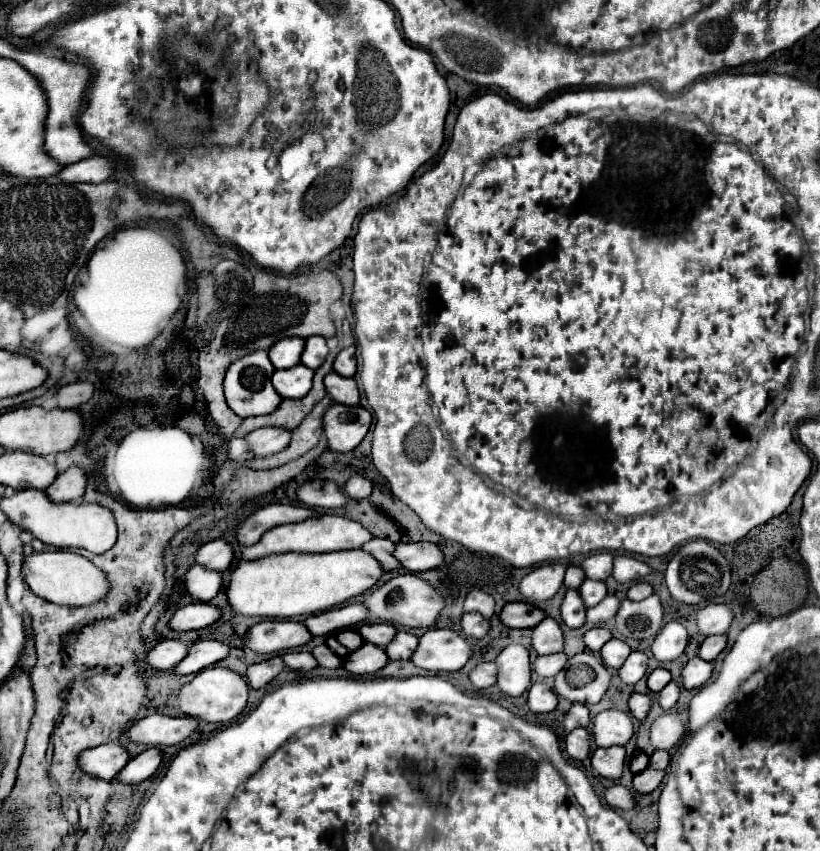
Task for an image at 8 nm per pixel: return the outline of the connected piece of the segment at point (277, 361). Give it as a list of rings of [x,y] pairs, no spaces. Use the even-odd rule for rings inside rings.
[[[289,337],[277,341],[269,349],[269,359],[275,369],[291,369],[293,365],[301,363],[301,353],[303,353],[305,341],[301,337]]]

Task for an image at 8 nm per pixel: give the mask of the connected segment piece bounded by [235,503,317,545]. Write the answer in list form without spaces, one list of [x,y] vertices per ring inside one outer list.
[[[271,503],[265,505],[257,511],[253,511],[243,523],[237,525],[235,529],[235,539],[241,545],[253,545],[255,541],[261,539],[261,535],[277,525],[285,523],[299,523],[305,521],[307,517],[315,517],[317,511],[311,511],[307,507],[297,507],[297,505],[283,505],[283,503]]]

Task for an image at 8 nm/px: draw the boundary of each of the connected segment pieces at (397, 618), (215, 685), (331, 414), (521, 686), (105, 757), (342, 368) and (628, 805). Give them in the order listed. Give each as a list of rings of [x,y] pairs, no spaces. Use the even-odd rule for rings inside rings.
[[[405,573],[405,575],[397,575],[389,579],[381,587],[377,587],[373,593],[369,593],[363,599],[363,605],[369,611],[369,617],[367,617],[369,621],[377,619],[383,623],[393,623],[403,627],[431,627],[435,625],[445,601],[429,583],[425,583],[413,573]]]
[[[207,667],[191,683],[185,683],[177,695],[177,707],[181,715],[203,719],[209,723],[227,723],[237,717],[247,705],[247,683],[241,675],[223,669],[223,667]]]
[[[333,403],[323,415],[323,433],[327,437],[329,449],[337,453],[353,451],[371,425],[371,415],[361,405],[347,407]]]
[[[507,645],[495,659],[497,687],[511,697],[519,697],[529,689],[531,665],[529,651],[523,645]]]
[[[107,743],[93,749],[85,749],[79,755],[77,765],[81,771],[85,771],[91,777],[111,781],[127,761],[129,761],[129,753],[121,745]]]
[[[353,345],[339,351],[333,369],[335,369],[339,375],[343,375],[343,377],[353,377],[353,375],[355,375],[357,363],[355,363],[355,347],[353,347]]]
[[[613,785],[605,791],[605,801],[611,809],[633,809],[635,799],[633,793],[621,785]]]

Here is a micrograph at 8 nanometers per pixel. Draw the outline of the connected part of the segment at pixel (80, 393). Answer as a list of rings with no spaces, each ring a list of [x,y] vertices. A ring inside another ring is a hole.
[[[77,381],[77,383],[63,385],[55,393],[55,399],[57,399],[57,407],[61,409],[77,409],[79,403],[83,405],[85,401],[91,399],[91,395],[93,395],[93,385],[85,381]],[[61,403],[71,403],[71,405],[61,405]]]

